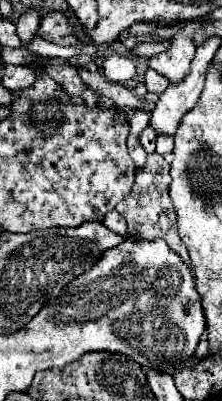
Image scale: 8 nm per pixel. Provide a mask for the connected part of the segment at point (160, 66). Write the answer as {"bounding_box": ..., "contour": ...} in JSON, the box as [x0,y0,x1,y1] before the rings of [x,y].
{"bounding_box":[149,22,203,84],"contour":[[[185,22],[183,30],[171,40],[173,42],[171,48],[149,60],[149,66],[153,66],[155,72],[165,76],[169,84],[179,84],[187,76],[189,64],[195,54],[195,44],[191,38],[193,38],[193,32],[199,30],[201,26],[203,24],[199,22]]]}

